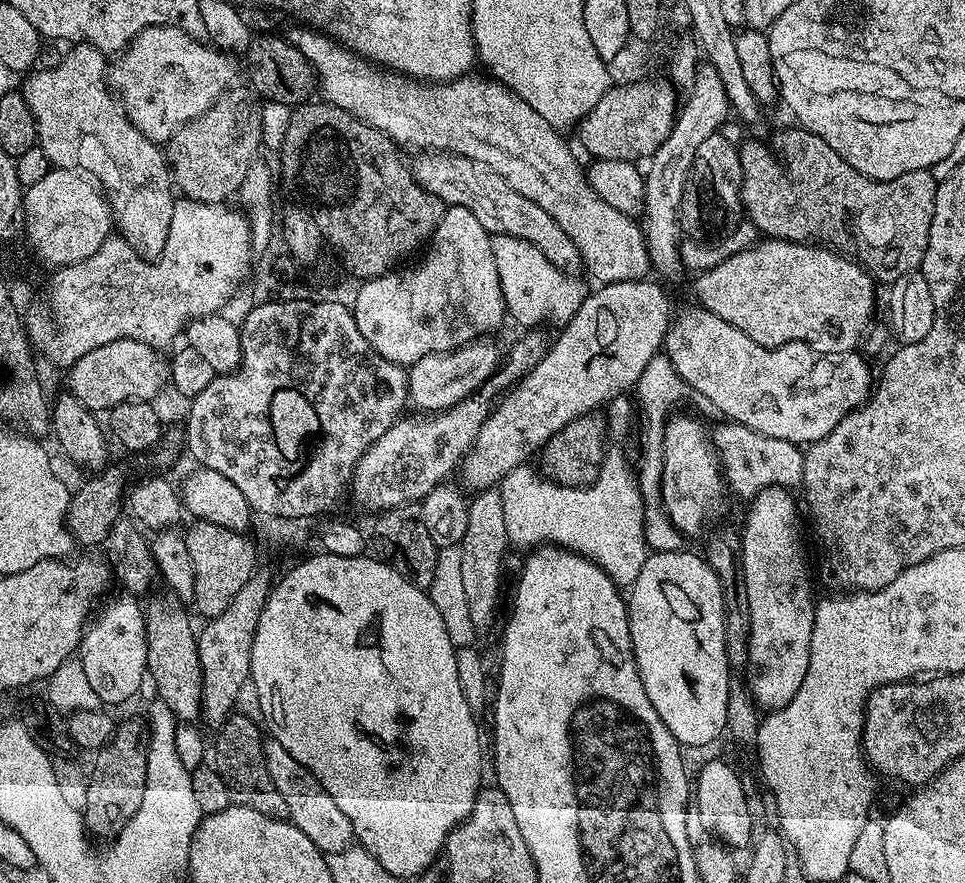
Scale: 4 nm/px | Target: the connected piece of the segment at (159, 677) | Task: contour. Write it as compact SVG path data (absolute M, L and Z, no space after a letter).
M167 590L157 591L147 597L143 605L146 626L146 673L150 684L156 687L155 695L180 722L196 722L201 719L202 674L196 642L197 629L188 621L185 601Z

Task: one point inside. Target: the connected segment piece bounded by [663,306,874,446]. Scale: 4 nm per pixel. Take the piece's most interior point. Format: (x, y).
(794, 392)

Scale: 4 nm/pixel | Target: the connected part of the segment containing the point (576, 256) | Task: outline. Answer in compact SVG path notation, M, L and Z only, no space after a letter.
M428 150L420 154L416 164L414 163L414 175L426 191L433 192L445 205L462 206L470 210L470 214L474 214L474 218L482 222L489 234L517 236L528 240L535 248L542 250L542 254L546 254L551 264L558 266L563 272L576 274L581 271L580 251L570 234L566 234L566 230L562 230L562 226L558 226L558 222L554 222L554 218L550 218L550 214L542 210L542 206L518 194L518 190L514 190L514 186L510 186L506 178L502 178L502 174L490 170L490 166L459 156L457 152Z

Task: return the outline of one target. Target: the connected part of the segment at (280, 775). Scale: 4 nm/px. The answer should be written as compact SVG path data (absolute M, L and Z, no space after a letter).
M268 738L264 742L264 761L270 782L274 782L274 790L278 790L278 794L282 794L282 799L286 801L288 819L294 826L298 826L298 830L302 830L302 834L306 834L306 838L310 838L310 842L314 842L314 846L318 846L320 852L331 854L353 847L350 818L338 810L334 798L326 794L314 774L310 774L310 770L306 770L298 758L294 758L279 742Z

